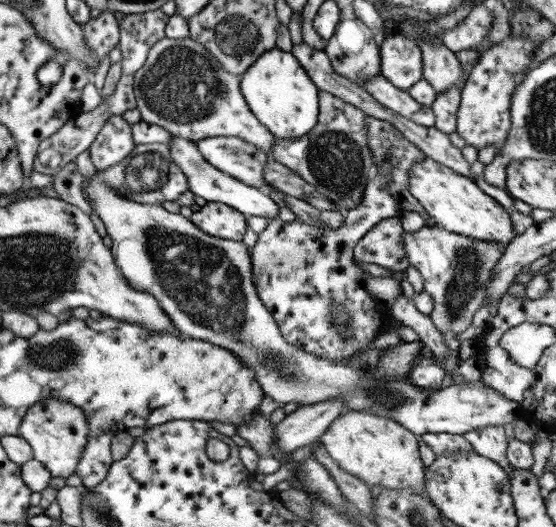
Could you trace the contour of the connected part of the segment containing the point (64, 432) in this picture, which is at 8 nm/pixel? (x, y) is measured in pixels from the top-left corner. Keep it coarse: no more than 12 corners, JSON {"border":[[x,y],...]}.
{"border":[[49,397],[18,430],[52,477],[73,476],[87,446],[81,407]]}

